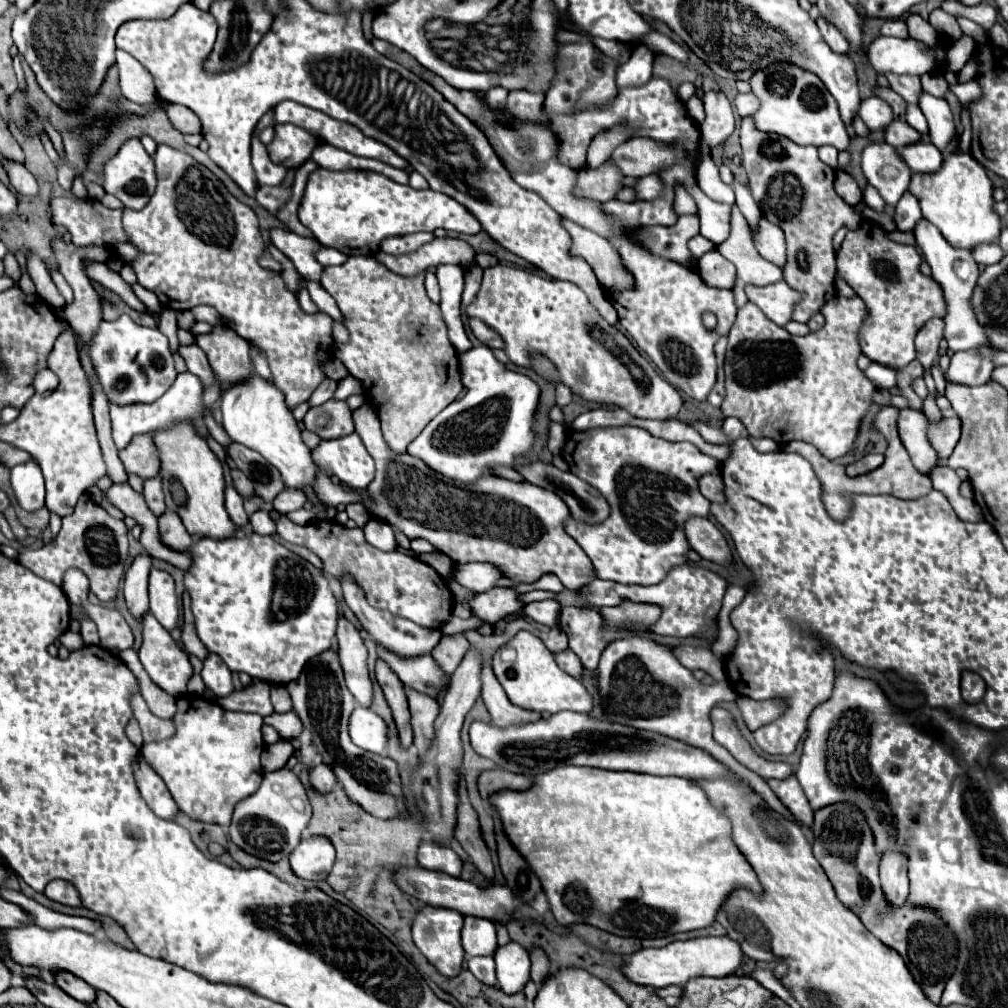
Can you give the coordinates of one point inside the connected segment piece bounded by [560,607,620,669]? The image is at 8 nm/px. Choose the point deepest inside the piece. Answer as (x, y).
(588, 637)

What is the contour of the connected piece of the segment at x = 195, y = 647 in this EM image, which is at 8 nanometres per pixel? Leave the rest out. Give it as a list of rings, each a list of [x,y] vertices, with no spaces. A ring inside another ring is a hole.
[[[184,595],[182,597],[182,615],[184,615],[184,625],[182,625],[182,645],[190,655],[196,655],[198,659],[206,659],[208,651],[202,647],[202,641],[198,639],[196,631],[194,631],[194,617],[190,611],[190,597]]]

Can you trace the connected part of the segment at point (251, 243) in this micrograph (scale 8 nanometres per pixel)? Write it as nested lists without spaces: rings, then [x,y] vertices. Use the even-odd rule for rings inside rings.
[[[158,145],[154,163],[158,175],[156,193],[144,209],[124,209],[126,235],[122,235],[122,209],[108,209],[100,201],[92,199],[52,199],[54,223],[64,225],[72,235],[72,243],[78,247],[100,245],[112,249],[118,241],[126,241],[128,237],[128,243],[132,243],[140,251],[140,255],[130,263],[130,267],[136,271],[138,283],[144,289],[158,295],[162,307],[175,311],[190,310],[197,305],[214,307],[220,313],[226,327],[236,331],[242,339],[246,339],[250,345],[254,345],[260,353],[266,355],[268,367],[274,375],[274,385],[286,395],[288,407],[294,409],[298,403],[308,401],[312,391],[326,377],[320,365],[334,353],[332,319],[326,313],[304,313],[298,305],[296,295],[286,289],[280,273],[262,269],[258,265],[258,257],[264,251],[264,241],[258,229],[258,217],[248,205],[240,203],[234,195],[230,195],[224,183],[210,169],[200,165],[188,153],[166,145]]]

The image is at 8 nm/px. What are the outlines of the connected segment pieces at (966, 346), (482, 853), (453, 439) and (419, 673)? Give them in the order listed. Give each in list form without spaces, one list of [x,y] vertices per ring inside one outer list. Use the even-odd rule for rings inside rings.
[[[926,219],[918,223],[916,227],[916,245],[920,247],[926,263],[932,269],[932,277],[936,283],[940,283],[946,299],[946,315],[944,315],[944,339],[948,341],[948,347],[956,351],[970,351],[970,349],[980,349],[980,347],[992,347],[984,327],[978,323],[974,307],[972,307],[972,291],[978,281],[978,263],[974,261],[972,253],[968,249],[958,249],[952,247],[944,235],[940,233],[938,227],[930,225]]]
[[[464,779],[458,787],[458,797],[460,797],[460,807],[458,807],[458,825],[456,825],[456,839],[460,841],[460,845],[464,847],[464,851],[470,855],[472,863],[478,867],[478,871],[490,879],[490,885],[494,885],[494,867],[492,867],[492,859],[490,853],[480,837],[480,827],[478,827],[478,819],[476,813],[468,801],[466,795],[466,787],[464,787]]]
[[[478,345],[460,355],[460,373],[466,395],[438,413],[408,445],[408,453],[420,457],[428,467],[450,479],[474,483],[474,479],[490,473],[490,465],[512,467],[518,455],[532,449],[532,421],[540,389],[530,377],[510,371],[500,363],[486,345]]]
[[[378,645],[378,657],[388,663],[388,667],[402,679],[404,685],[410,689],[416,689],[420,693],[426,693],[430,697],[436,697],[438,691],[444,685],[444,675],[438,677],[438,663],[432,659],[430,653],[420,655],[420,657],[400,657],[386,647]]]

